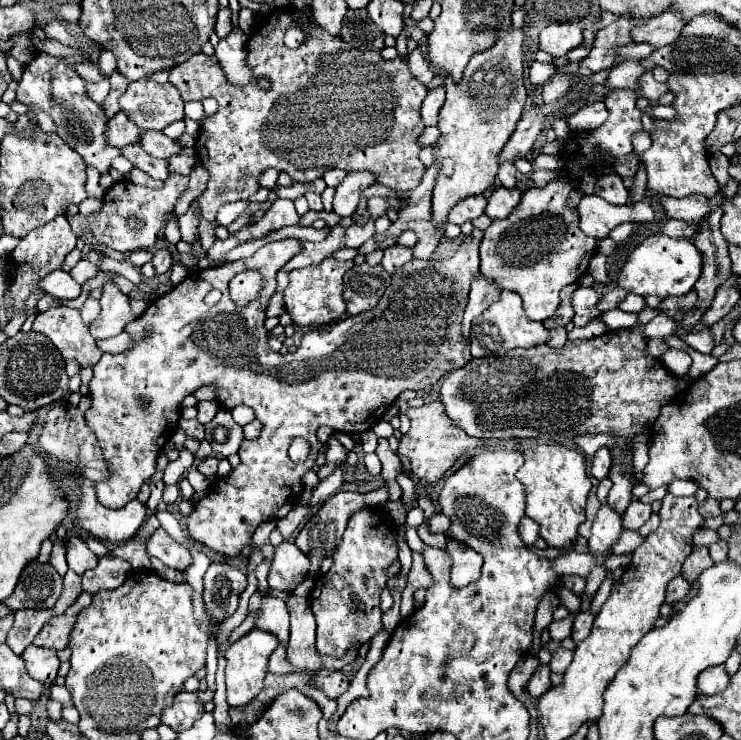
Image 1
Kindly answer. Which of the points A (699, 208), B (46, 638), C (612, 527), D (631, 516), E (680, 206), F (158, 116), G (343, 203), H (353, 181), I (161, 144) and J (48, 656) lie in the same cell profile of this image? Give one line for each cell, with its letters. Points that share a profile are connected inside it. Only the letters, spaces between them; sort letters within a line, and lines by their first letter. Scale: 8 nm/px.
A E
B
C
D
F
G H
I
J

